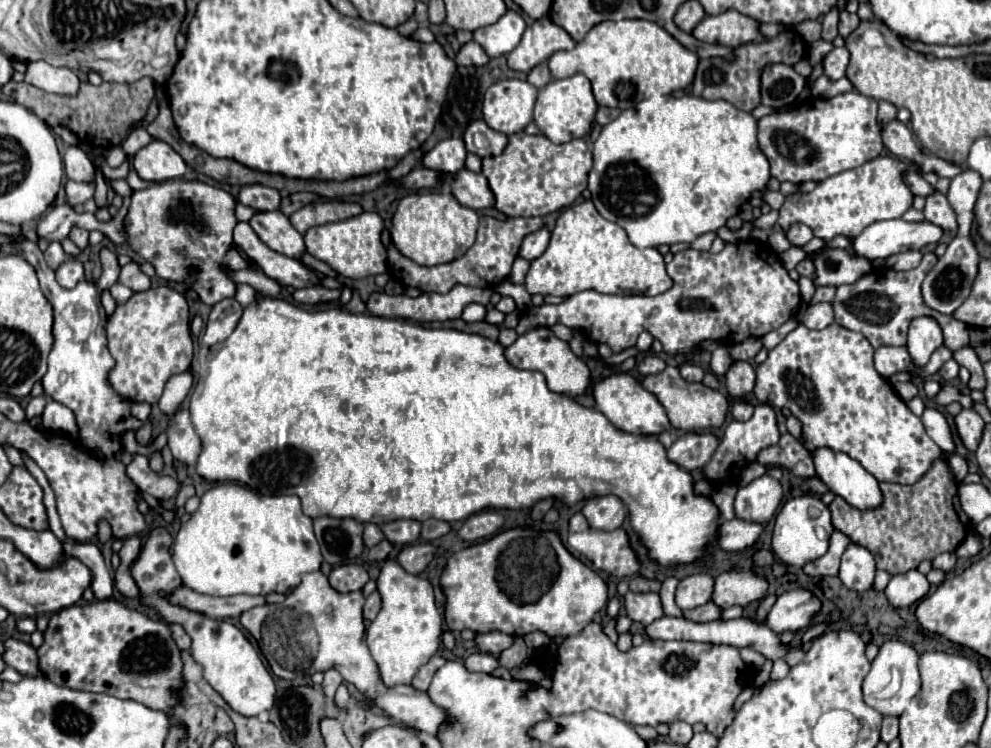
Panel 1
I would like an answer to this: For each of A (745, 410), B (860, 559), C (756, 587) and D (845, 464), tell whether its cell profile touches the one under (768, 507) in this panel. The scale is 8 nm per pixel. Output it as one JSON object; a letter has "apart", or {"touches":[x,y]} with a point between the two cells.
{"A":"apart","B":"apart","C":"apart","D":"apart"}

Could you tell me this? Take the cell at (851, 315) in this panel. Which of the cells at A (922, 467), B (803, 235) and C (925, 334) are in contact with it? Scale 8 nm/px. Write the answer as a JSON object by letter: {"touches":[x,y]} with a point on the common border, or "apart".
{"A":{"touches":[856,331]},"B":"apart","C":{"touches":[928,316]}}

